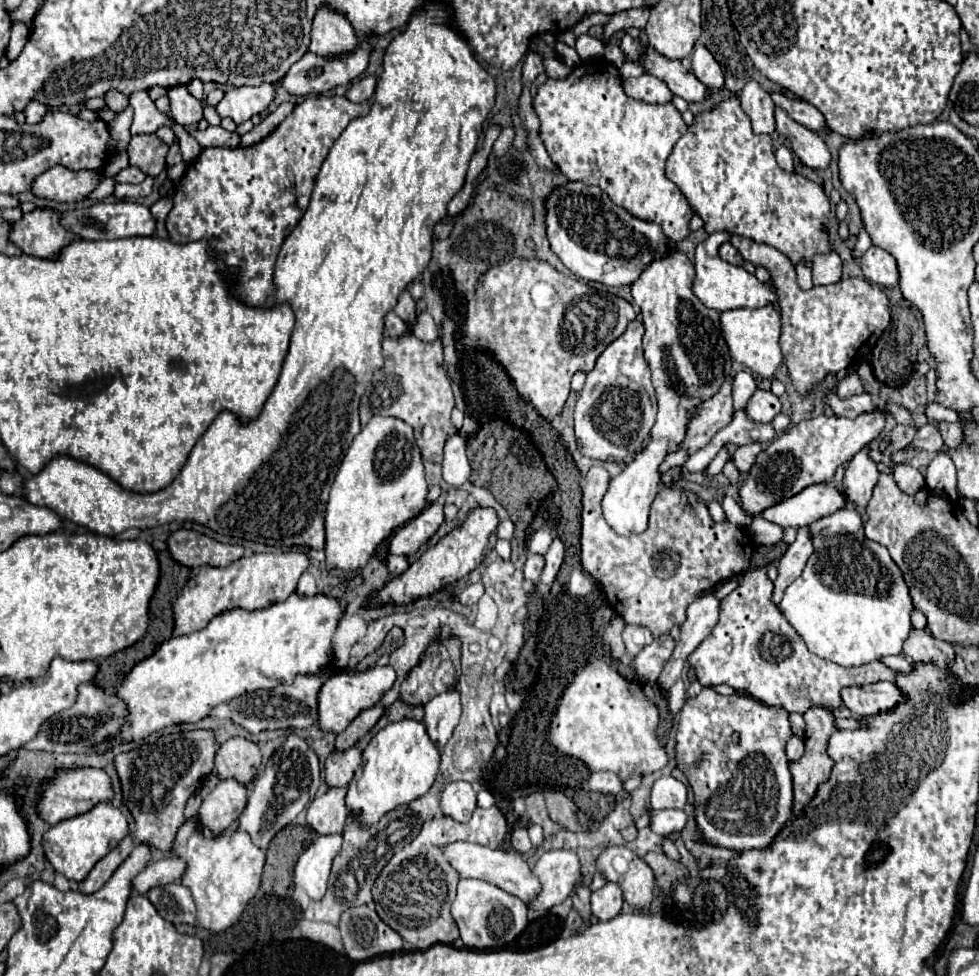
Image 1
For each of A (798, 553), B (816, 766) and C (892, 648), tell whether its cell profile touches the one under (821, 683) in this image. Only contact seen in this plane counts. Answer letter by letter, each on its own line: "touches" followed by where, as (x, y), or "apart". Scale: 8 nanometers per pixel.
A: touches (771, 595)
B: touches (816, 705)
C: touches (813, 652)

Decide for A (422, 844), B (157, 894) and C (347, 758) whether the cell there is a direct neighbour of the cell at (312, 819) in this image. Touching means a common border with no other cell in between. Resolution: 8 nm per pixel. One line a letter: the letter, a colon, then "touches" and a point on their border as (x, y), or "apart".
A: apart
B: apart
C: touches (338, 786)

